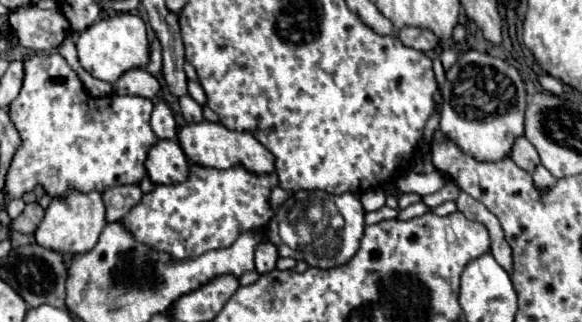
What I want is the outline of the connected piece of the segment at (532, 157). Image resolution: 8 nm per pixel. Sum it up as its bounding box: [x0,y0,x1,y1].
[509,136,539,172]

